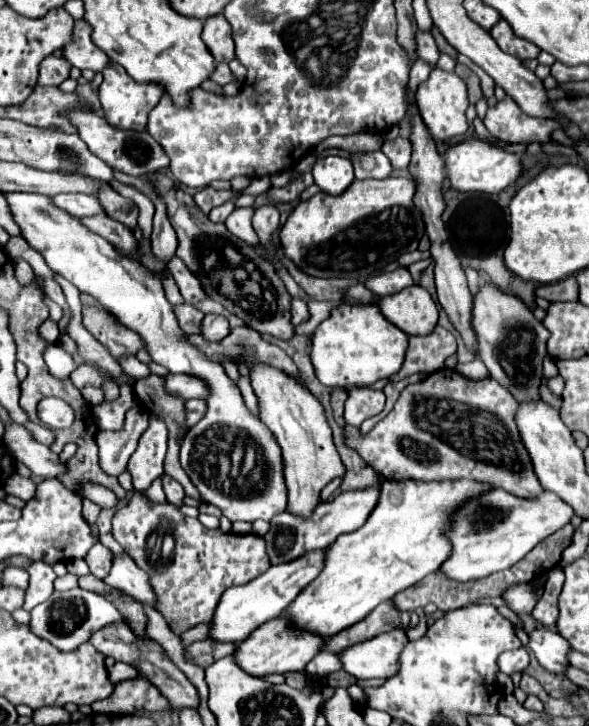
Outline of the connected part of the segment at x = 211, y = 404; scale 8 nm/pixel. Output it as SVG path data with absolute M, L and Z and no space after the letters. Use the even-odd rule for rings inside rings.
M11 192L5 194L11 214L15 222L21 226L23 238L29 242L31 248L35 248L47 262L47 266L55 272L73 282L79 292L93 296L109 314L113 314L125 328L137 332L145 344L145 350L149 352L151 360L165 366L171 374L189 374L195 378L201 378L207 388L207 410L205 416L187 430L185 442L181 446L181 466L191 478L193 486L199 490L201 500L207 504L217 506L223 516L227 516L231 522L243 520L243 522L255 522L255 520L271 520L273 516L285 512L287 508L287 486L283 478L283 458L281 458L281 448L267 430L267 426L255 416L247 406L241 396L241 390L235 386L235 382L225 374L223 366L219 362L209 360L197 346L193 346L187 340L187 334L179 328L177 318L173 314L171 304L165 298L163 286L157 280L157 276L145 268L141 262L135 258L129 258L121 254L111 242L101 238L99 234L93 234L91 230L85 230L81 226L79 218L73 218L71 214L65 214L63 210L57 210L51 202L49 196L43 194L33 194L33 192Z

